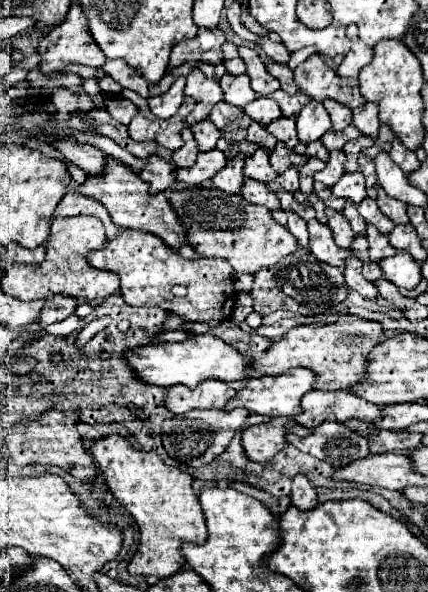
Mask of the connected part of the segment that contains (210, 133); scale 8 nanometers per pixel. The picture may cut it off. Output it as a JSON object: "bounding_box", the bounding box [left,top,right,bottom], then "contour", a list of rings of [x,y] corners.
{"bounding_box":[190,119,222,151],"contour":[[[208,119],[192,125],[190,129],[194,133],[194,139],[196,139],[200,151],[212,151],[212,149],[216,149],[216,141],[222,137],[222,133]]]}

